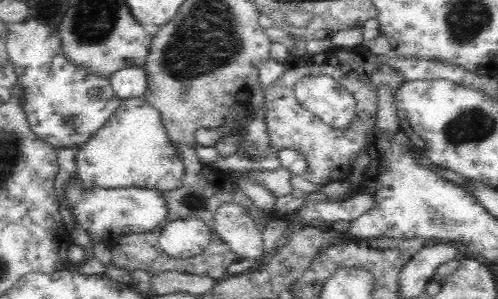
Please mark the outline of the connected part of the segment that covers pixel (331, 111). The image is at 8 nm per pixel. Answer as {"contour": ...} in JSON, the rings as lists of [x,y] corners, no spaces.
{"contour":[[[330,74],[301,78],[294,88],[294,94],[300,105],[334,128],[349,127],[354,118],[356,97]]]}

